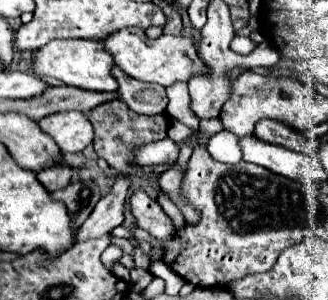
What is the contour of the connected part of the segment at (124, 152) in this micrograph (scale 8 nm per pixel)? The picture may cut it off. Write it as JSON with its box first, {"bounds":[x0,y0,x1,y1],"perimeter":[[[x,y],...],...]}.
{"bounds":[89,100,169,172],"perimeter":[[[111,100],[105,102],[89,112],[89,120],[95,128],[95,152],[99,158],[105,158],[111,168],[117,172],[135,170],[135,164],[131,162],[137,154],[137,150],[145,144],[153,144],[157,140],[167,138],[169,130],[169,118],[167,114],[155,114],[155,116],[143,116],[133,112],[123,100]]]}

